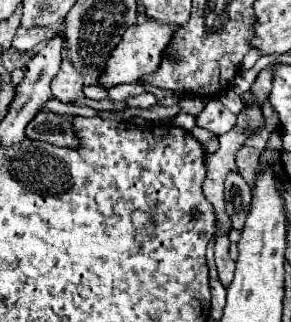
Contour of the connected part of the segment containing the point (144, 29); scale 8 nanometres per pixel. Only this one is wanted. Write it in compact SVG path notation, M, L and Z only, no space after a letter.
M145 20L143 24L135 24L133 28L125 30L121 42L111 52L103 74L99 76L99 86L109 90L111 86L139 82L145 74L153 74L157 70L157 64L161 62L161 50L165 50L169 44L169 36L173 36L173 26L157 24L155 20Z

